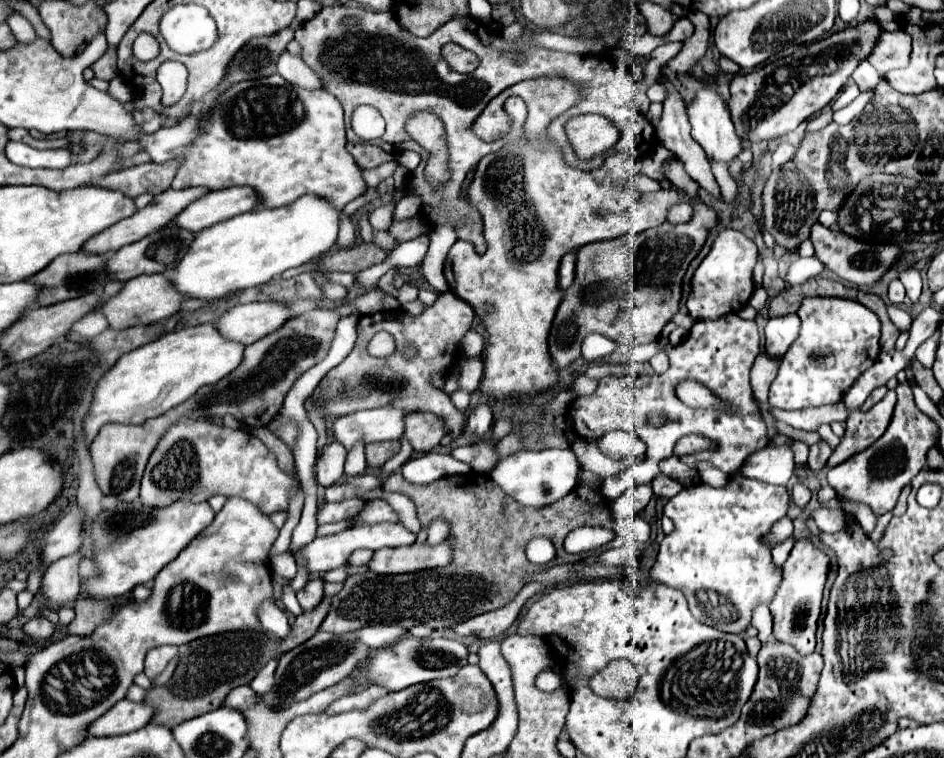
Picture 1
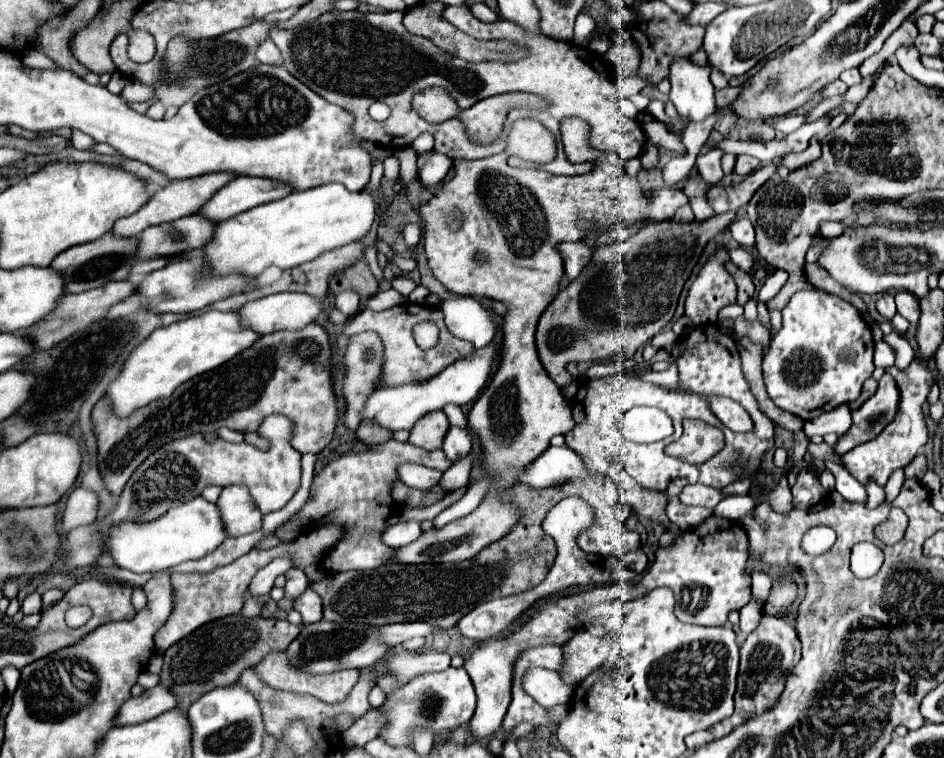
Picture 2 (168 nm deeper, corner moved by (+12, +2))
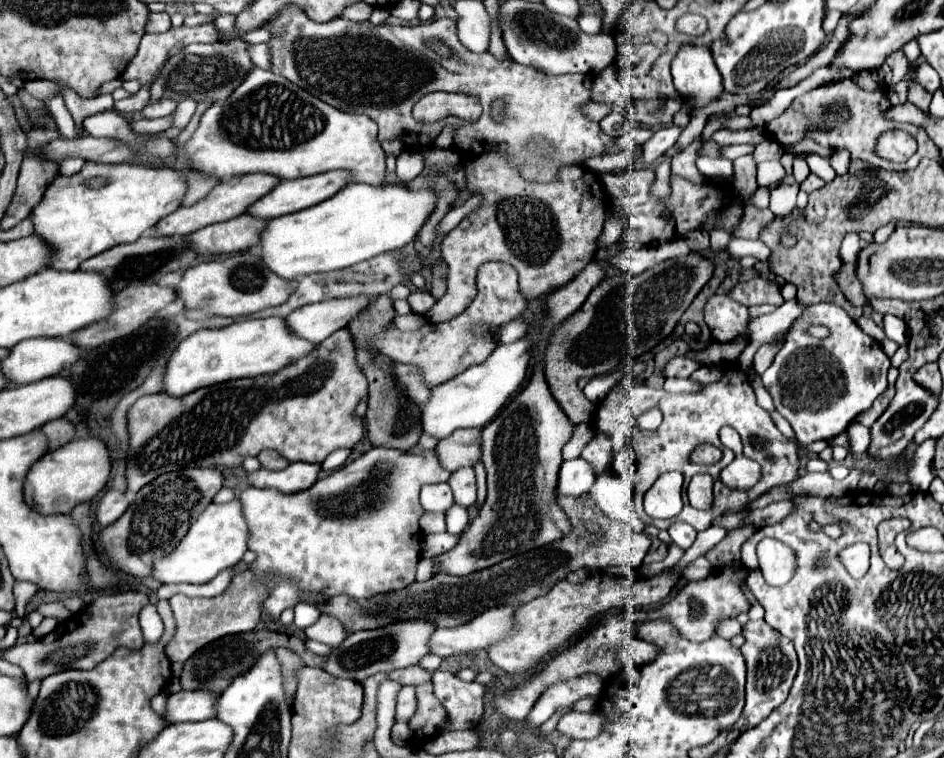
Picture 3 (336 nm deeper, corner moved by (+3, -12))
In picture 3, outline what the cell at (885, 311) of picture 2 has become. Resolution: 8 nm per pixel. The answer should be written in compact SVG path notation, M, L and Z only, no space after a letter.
M886 314L884 316L884 332L890 340L898 342L898 344L906 344L908 342L908 326L904 324L902 318L896 318L894 314Z

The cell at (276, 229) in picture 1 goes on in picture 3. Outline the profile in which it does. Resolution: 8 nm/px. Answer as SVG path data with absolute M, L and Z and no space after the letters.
M352 184L336 192L332 198L294 212L286 214L274 220L268 220L266 228L260 232L260 242L250 248L256 256L262 258L264 266L268 266L274 274L278 274L284 280L294 280L298 276L314 274L314 272L328 272L328 270L342 270L348 266L354 266L358 262L364 262L372 256L398 250L412 242L422 228L424 220L432 212L436 198L434 192L430 190L420 190L420 192L410 192L404 186L368 186L368 184Z

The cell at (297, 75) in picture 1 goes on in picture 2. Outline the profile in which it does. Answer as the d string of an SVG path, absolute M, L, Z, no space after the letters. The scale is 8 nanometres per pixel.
M265 38L259 48L257 48L257 60L259 62L265 62L265 64L281 64L281 56L279 56L279 48L275 48L275 44Z

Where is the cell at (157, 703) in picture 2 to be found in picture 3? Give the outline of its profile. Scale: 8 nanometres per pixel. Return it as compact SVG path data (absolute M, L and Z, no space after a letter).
M180 690L176 694L170 694L166 700L166 710L162 714L162 720L166 724L178 724L178 722L198 722L214 718L214 704L216 698L212 692L186 692Z

